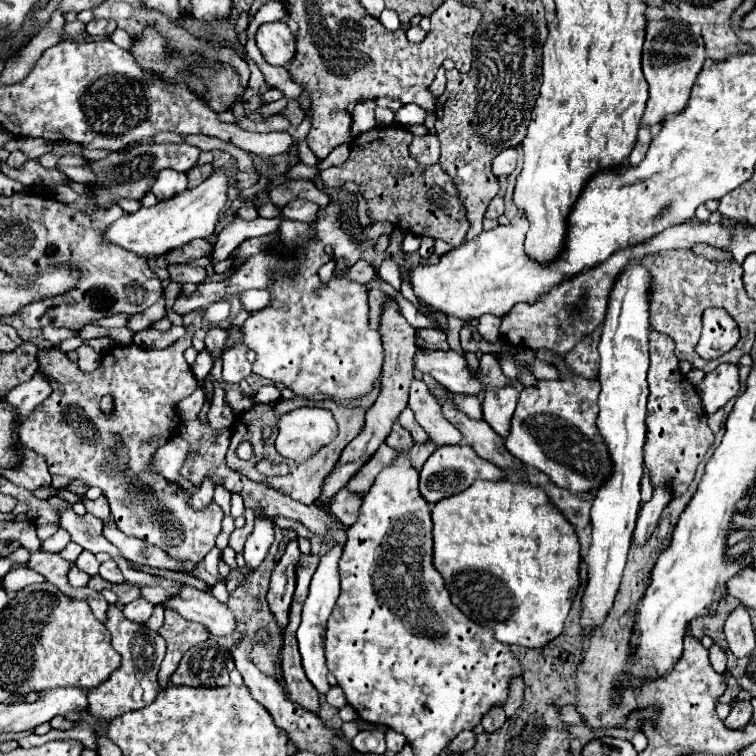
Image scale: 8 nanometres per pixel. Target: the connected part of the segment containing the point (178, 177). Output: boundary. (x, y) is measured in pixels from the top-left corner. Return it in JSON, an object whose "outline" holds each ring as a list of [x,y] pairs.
{"outline":[[[162,170],[156,176],[154,186],[150,188],[150,192],[158,198],[158,200],[168,200],[172,196],[176,196],[178,192],[186,190],[188,186],[188,178],[184,172],[176,172],[176,170]]]}

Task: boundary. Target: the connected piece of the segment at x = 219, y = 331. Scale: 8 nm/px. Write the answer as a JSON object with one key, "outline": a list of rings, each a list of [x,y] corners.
{"outline":[[[212,326],[206,334],[206,350],[220,350],[222,348],[222,340],[228,338],[228,332],[224,328],[218,328],[218,326]]]}

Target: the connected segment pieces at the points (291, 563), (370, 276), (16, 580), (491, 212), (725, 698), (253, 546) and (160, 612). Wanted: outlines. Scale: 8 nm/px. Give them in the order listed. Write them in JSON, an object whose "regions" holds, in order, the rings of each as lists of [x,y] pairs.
{"regions":[[[[290,542],[284,556],[272,570],[272,580],[270,580],[270,590],[266,594],[270,612],[274,614],[276,622],[284,630],[288,624],[288,612],[290,612],[290,602],[296,586],[296,566],[298,566],[300,550],[296,542]]],[[[360,260],[356,262],[350,272],[348,272],[348,278],[354,280],[354,282],[360,282],[360,284],[366,284],[366,282],[372,282],[372,280],[378,280],[378,272],[374,268],[372,262],[366,262],[366,260]]],[[[26,566],[26,568],[14,568],[14,570],[10,570],[10,572],[2,578],[2,582],[4,582],[4,588],[6,588],[8,594],[16,594],[18,590],[26,588],[28,584],[46,582],[46,578]]],[[[496,196],[490,206],[488,206],[488,212],[486,212],[486,218],[500,218],[504,214],[504,198],[502,196]]],[[[730,678],[730,680],[728,680],[728,688],[726,688],[726,692],[718,698],[718,701],[721,703],[730,703],[734,698],[736,698],[736,696],[738,696],[740,690],[742,690],[740,684],[738,684],[734,678]]],[[[256,518],[254,530],[248,536],[246,546],[244,546],[246,566],[258,568],[262,564],[262,560],[266,558],[272,540],[274,540],[274,524],[272,524],[272,518]]],[[[161,604],[156,605],[152,616],[144,625],[150,630],[158,631],[164,623],[164,611],[165,609]]]]}

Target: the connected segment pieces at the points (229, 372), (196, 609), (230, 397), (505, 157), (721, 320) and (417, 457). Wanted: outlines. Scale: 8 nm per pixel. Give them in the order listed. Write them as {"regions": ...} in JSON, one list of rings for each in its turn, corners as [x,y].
{"regions":[[[[240,346],[240,348],[232,348],[222,356],[222,380],[226,384],[240,384],[246,376],[252,374],[250,370],[252,364],[246,360],[246,352],[248,348]]],[[[184,586],[180,596],[164,602],[186,620],[200,622],[214,636],[228,636],[236,630],[236,618],[226,604],[220,604],[212,594]]],[[[224,386],[224,390],[226,390],[226,400],[228,400],[228,404],[234,408],[234,412],[246,412],[246,410],[250,410],[250,406],[254,404],[254,400],[252,398],[246,398],[244,394],[242,394],[242,390],[240,390],[240,386]]],[[[508,148],[508,150],[502,150],[496,158],[494,158],[494,174],[496,176],[510,176],[516,168],[516,162],[518,162],[518,152],[516,148]]],[[[708,308],[702,316],[702,336],[700,336],[700,346],[696,352],[700,358],[720,358],[724,352],[732,350],[740,338],[738,326],[734,320],[728,316],[726,310],[718,308]]],[[[430,438],[426,442],[414,442],[412,450],[410,450],[410,460],[414,464],[416,470],[422,468],[422,464],[428,460],[428,456],[438,448],[438,444],[434,444]]]]}

